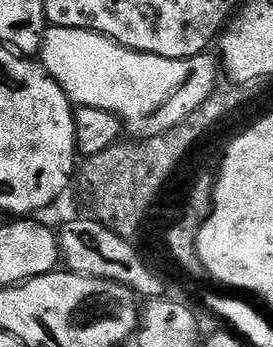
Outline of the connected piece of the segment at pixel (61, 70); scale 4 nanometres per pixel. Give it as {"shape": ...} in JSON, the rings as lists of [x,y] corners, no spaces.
{"shape":[[[46,27],[39,60],[49,77],[69,95],[74,105],[95,106],[115,113],[121,119],[124,131],[133,138],[158,136],[179,126],[188,116],[195,114],[195,110],[203,106],[203,102],[207,102],[209,95],[218,87],[219,60],[216,55],[202,54],[189,60],[159,58],[155,54],[124,48],[98,32],[78,28]]]}

